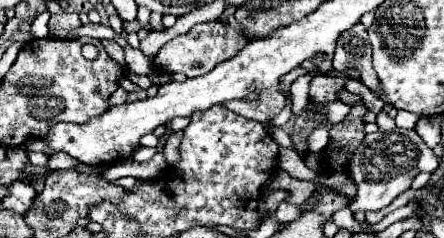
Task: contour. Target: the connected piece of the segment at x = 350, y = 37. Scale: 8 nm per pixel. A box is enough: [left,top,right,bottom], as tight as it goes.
[332,24,380,92]

